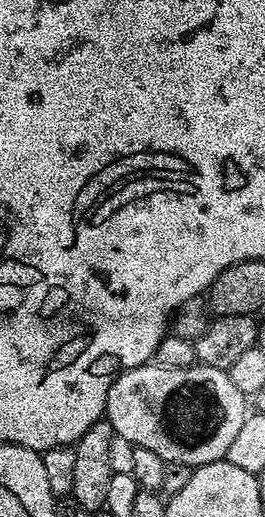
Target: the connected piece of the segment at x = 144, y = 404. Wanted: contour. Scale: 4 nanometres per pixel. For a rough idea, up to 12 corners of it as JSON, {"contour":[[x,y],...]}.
{"contour":[[145,364],[112,381],[115,437],[164,462],[227,459],[246,417],[227,370]]}

